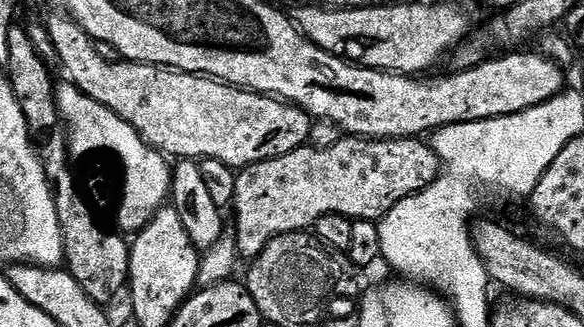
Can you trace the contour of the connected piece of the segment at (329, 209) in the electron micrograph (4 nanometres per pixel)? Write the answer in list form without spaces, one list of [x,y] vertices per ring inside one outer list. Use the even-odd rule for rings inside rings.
[[[342,136],[331,148],[319,148],[312,144],[300,146],[297,150],[271,160],[256,162],[244,167],[237,174],[235,196],[231,213],[231,226],[235,231],[237,251],[242,259],[258,258],[263,248],[280,234],[300,234],[316,227],[323,216],[338,214],[351,219],[377,222],[385,218],[399,200],[407,200],[411,195],[424,190],[427,180],[438,177],[439,163],[432,145],[421,138],[358,138]]]

